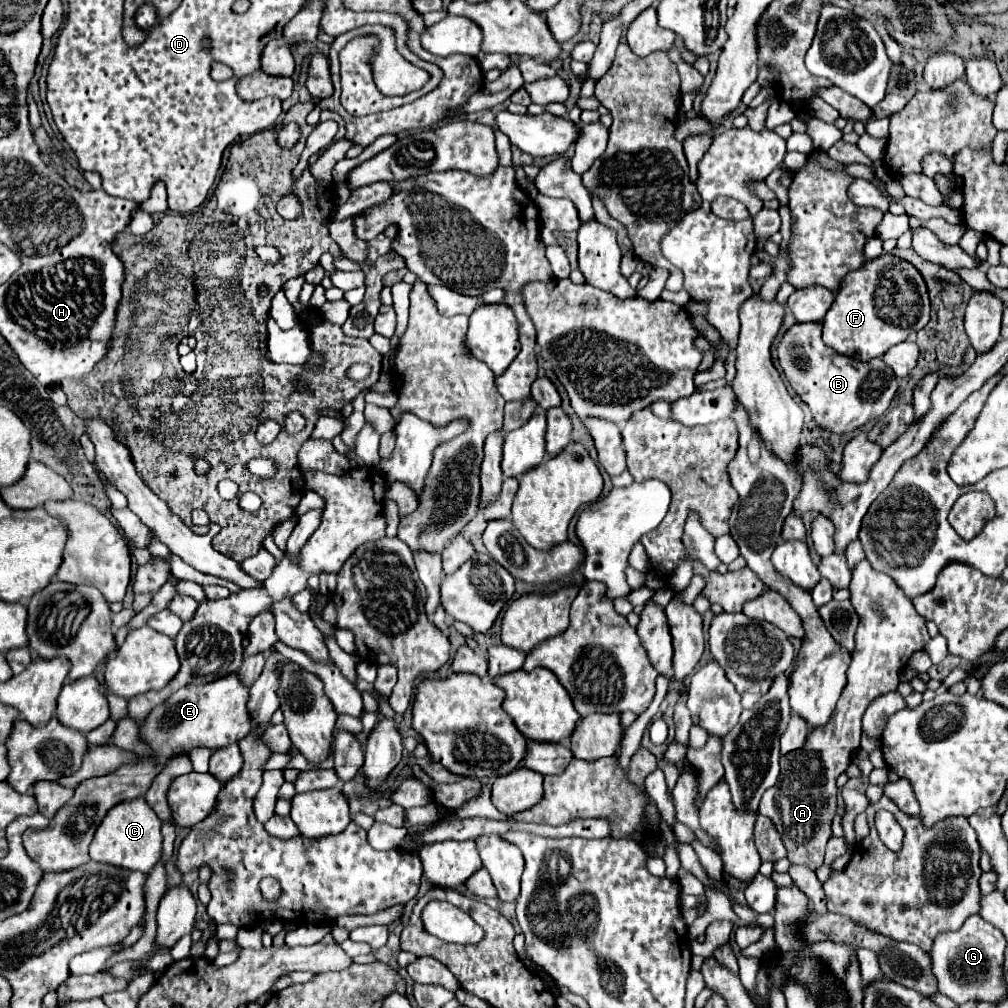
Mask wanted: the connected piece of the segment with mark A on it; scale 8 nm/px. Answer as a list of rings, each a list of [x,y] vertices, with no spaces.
[[[864,559],[856,565],[852,571],[852,583],[850,583],[850,601],[860,617],[860,625],[856,629],[856,649],[852,653],[852,663],[848,669],[848,685],[844,687],[838,705],[828,721],[828,725],[820,729],[810,729],[808,739],[802,749],[796,749],[792,753],[786,753],[780,757],[780,777],[774,787],[770,787],[762,801],[760,801],[760,815],[766,815],[772,819],[776,831],[782,835],[784,847],[788,851],[788,861],[792,865],[804,865],[812,871],[816,871],[824,861],[824,847],[828,839],[832,837],[830,825],[836,815],[836,779],[840,773],[848,769],[852,763],[854,749],[860,747],[860,721],[868,705],[874,701],[874,697],[882,697],[884,693],[896,691],[900,683],[900,671],[906,667],[910,655],[918,649],[924,649],[924,645],[930,641],[930,635],[926,631],[926,619],[920,617],[908,597],[898,589],[898,585],[884,573],[878,573],[870,567],[870,563]]]

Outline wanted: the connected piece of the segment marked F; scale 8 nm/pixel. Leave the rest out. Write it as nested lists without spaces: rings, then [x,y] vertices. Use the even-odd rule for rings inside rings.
[[[882,253],[880,257],[866,261],[860,269],[854,269],[852,273],[844,275],[844,281],[840,281],[840,289],[834,297],[834,303],[822,321],[824,343],[856,361],[870,361],[874,357],[884,355],[892,345],[906,341],[910,333],[924,329],[928,321],[930,321],[930,297],[926,281],[920,275],[920,271],[912,263],[900,259],[894,253]]]

